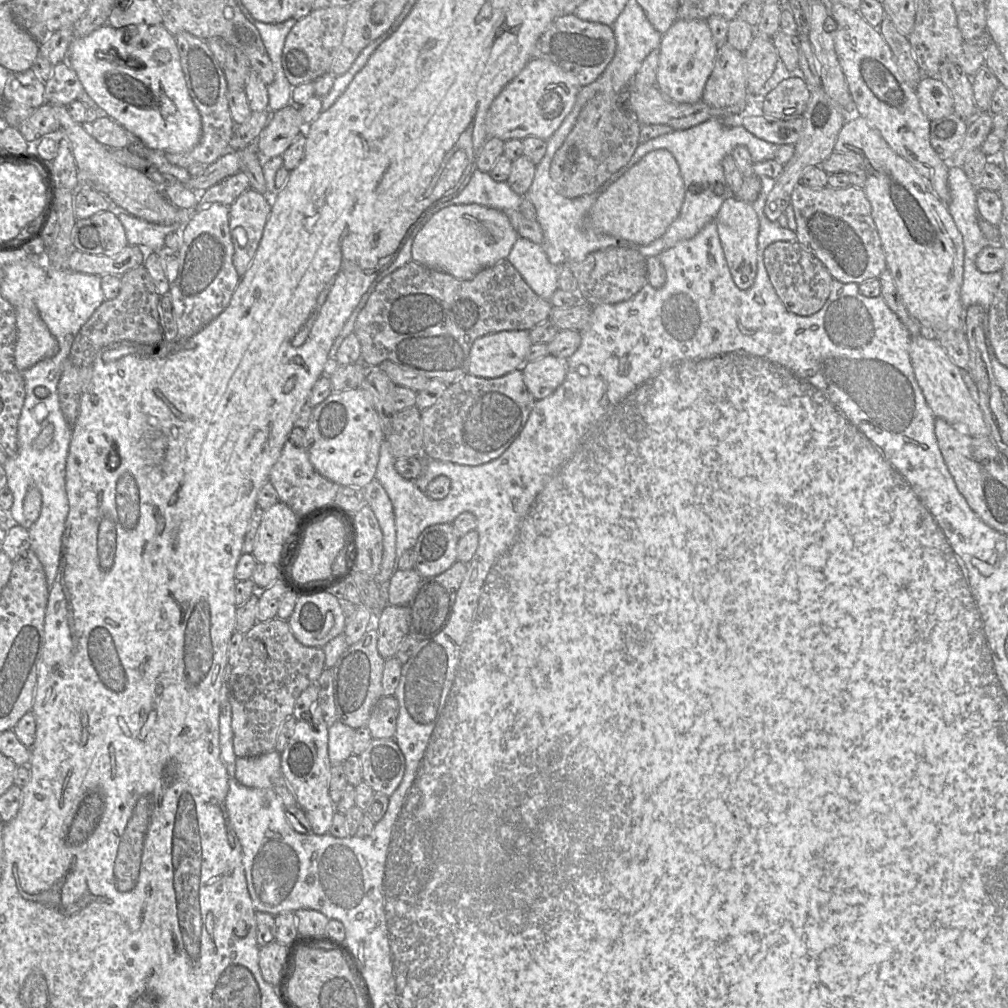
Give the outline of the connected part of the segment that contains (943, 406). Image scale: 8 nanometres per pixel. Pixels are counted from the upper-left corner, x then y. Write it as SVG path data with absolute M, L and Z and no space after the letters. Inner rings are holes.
M927 334L912 336L909 355L917 383L936 418L944 419L970 436L988 437L989 428L976 396L970 393L962 370L952 361L941 344Z

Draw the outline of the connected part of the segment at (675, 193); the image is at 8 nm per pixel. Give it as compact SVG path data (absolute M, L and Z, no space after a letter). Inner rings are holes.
M665 149L653 150L599 195L588 212L587 223L597 232L648 245L678 217L684 195L684 182L674 156Z

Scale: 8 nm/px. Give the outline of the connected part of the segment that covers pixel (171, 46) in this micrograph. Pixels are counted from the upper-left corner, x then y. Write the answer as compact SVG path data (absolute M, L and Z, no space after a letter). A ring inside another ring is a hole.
M106 23L86 37L74 38L69 45L67 63L96 104L145 147L163 153L190 151L201 136L201 116L187 88L175 35L162 24L129 25L129 30L132 34Z

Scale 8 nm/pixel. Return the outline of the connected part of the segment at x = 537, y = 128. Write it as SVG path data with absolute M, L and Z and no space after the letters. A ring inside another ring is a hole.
M531 58L491 103L485 122L488 138L496 137L506 142L510 139L523 140L534 136L547 141L573 109L579 90L580 88L570 81L570 76L561 67L546 59Z

